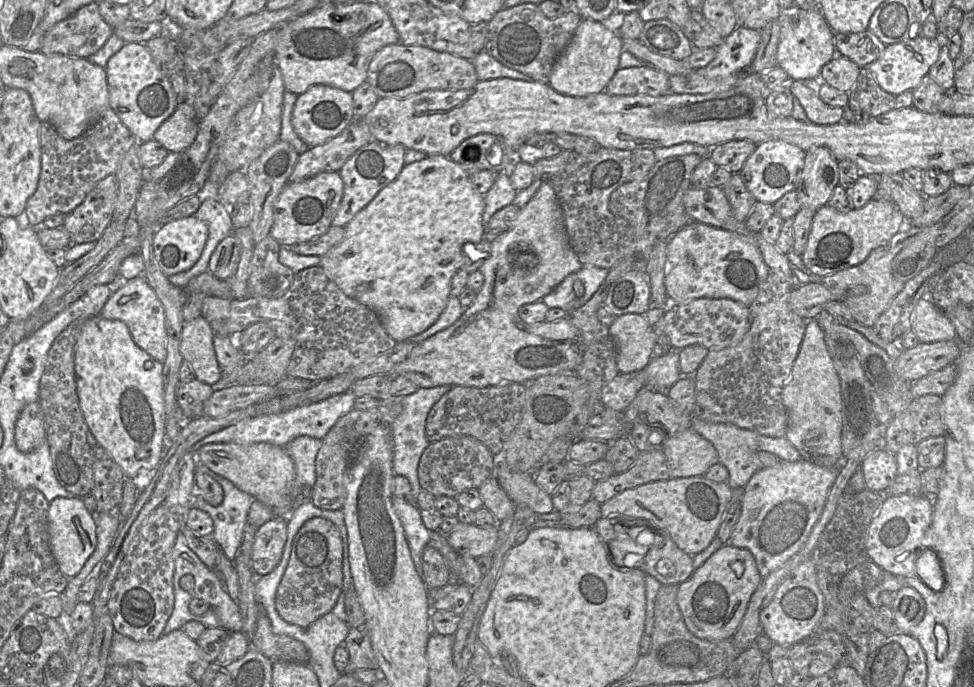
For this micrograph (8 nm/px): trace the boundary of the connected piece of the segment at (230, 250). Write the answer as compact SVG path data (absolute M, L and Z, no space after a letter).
M233 235L224 238L214 250L208 265L208 271L217 279L228 280L238 267L240 242Z

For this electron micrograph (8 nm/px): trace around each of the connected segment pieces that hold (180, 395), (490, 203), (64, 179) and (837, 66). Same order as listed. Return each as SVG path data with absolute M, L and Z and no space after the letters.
M198 379L178 384L175 395L185 421L204 416L204 403L213 394L213 386Z
M498 173L495 183L488 193L484 195L484 210L482 214L483 229L487 234L487 241L493 242L495 237L490 234L489 221L491 217L500 209L510 205L517 191L511 185L507 173Z
M111 107L81 136L72 140L60 136L51 123L41 121L41 174L38 187L25 207L29 224L37 229L44 226L47 217L74 210L100 180L117 172L125 154L135 142L138 142L136 137Z
M836 54L823 66L819 81L826 82L841 92L849 93L856 84L860 69L854 61Z

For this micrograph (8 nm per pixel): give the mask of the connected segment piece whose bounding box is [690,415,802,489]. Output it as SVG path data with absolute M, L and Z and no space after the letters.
M691 415L691 427L694 431L707 439L715 447L718 454L718 463L724 465L729 472L727 483L732 489L744 488L750 478L761 468L761 462L756 453L767 451L775 454L785 462L802 460L800 453L785 437L769 437L753 430L740 428L730 423L710 423Z

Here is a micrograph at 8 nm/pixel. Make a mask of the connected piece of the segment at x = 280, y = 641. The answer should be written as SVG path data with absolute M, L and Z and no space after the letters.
M261 609L251 639L251 648L255 648L273 664L276 662L307 664L310 657L307 647L302 642L273 633L270 619Z

